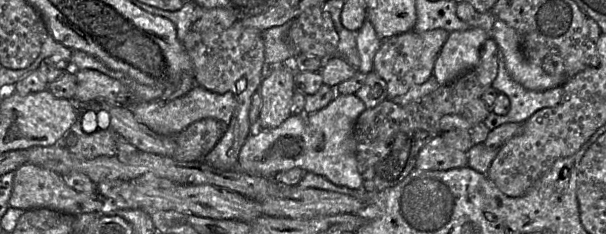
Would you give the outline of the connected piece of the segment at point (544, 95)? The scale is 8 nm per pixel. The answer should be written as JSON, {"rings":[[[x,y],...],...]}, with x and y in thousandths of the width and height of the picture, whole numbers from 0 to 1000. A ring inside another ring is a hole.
{"rings":[[[822,214],[822,312],[812,368],[822,397],[838,410],[842,470],[835,491],[820,491],[812,474],[805,487],[799,526],[809,560],[842,521],[863,530],[884,474],[922,444],[931,397],[929,368],[898,389],[866,380],[838,316],[832,239],[825,214]]]}

